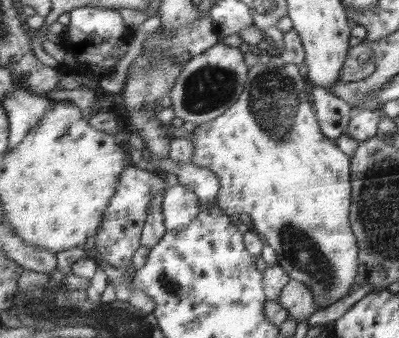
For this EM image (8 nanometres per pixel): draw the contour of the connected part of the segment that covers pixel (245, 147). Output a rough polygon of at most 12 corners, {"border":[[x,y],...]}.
{"border":[[250,67],[191,132],[319,310],[352,291],[349,159],[299,71]]}

